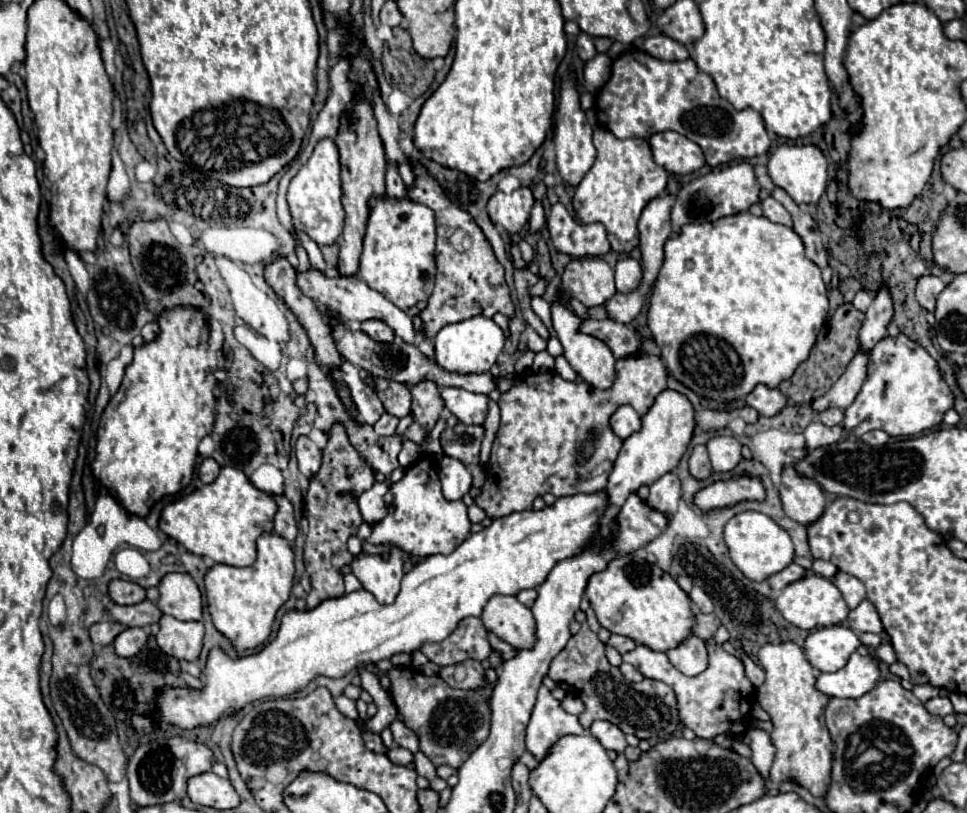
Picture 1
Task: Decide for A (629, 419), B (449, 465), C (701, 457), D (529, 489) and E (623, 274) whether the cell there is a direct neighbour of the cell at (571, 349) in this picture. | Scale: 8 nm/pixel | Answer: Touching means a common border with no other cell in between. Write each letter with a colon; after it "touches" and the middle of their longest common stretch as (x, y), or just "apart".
A: apart
B: apart
C: apart
D: touches (602, 389)
E: apart

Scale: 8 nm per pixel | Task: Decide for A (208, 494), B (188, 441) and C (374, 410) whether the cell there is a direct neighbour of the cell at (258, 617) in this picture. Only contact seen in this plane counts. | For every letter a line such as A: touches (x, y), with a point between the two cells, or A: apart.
A: touches (254, 559)
B: apart
C: apart

